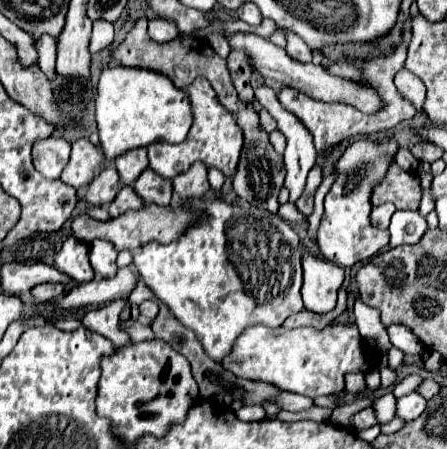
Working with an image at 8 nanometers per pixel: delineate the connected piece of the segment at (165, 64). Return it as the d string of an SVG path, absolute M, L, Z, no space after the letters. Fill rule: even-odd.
M138 18L136 24L132 26L132 30L124 36L124 40L114 46L112 44L112 58L116 58L120 64L126 64L126 66L134 66L134 68L150 68L150 70L156 70L156 72L162 72L166 76L172 78L172 82L184 90L192 84L194 78L198 76L204 76L210 80L212 88L216 90L222 106L236 114L238 110L238 94L232 86L232 80L230 80L230 74L226 70L226 62L224 58L220 58L206 40L198 38L198 36L186 36L186 34L180 34L176 40L170 40L170 42L164 42L164 44L158 44L154 42L150 36L148 36L148 18Z

